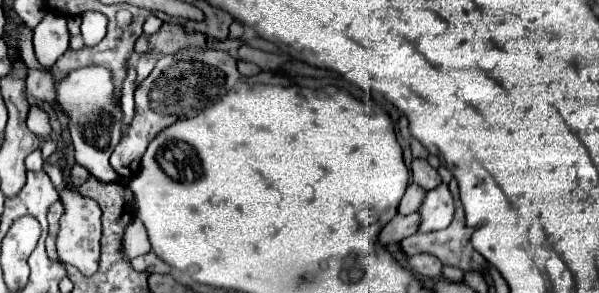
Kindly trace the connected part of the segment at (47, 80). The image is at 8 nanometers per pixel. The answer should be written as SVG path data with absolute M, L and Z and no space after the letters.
M26 67L26 79L24 79L24 87L26 87L26 95L34 97L38 101L54 101L52 99L52 75L44 69L30 69Z

